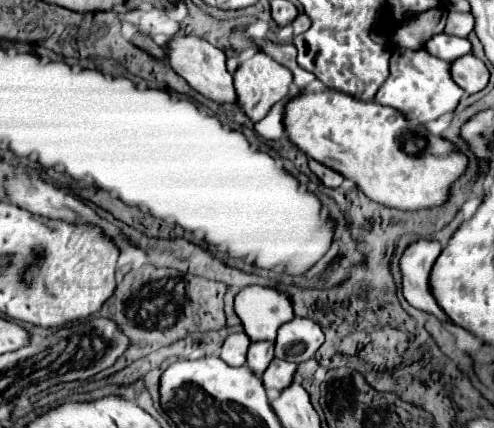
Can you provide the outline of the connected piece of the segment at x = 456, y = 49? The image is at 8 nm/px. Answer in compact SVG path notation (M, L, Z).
M444 32L432 36L426 44L428 52L436 58L442 58L442 60L448 60L448 62L454 62L456 58L460 56L466 56L470 54L472 50L472 44L468 42L468 38L458 38L458 36L448 36Z

